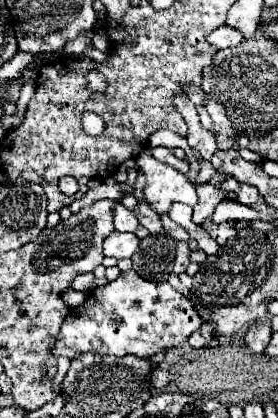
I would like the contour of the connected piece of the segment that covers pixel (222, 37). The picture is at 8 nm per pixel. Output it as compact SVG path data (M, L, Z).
M223 25L223 27L217 27L209 37L207 41L215 47L215 49L225 49L225 47L233 47L237 43L243 41L243 35L241 33L235 33L231 27Z

